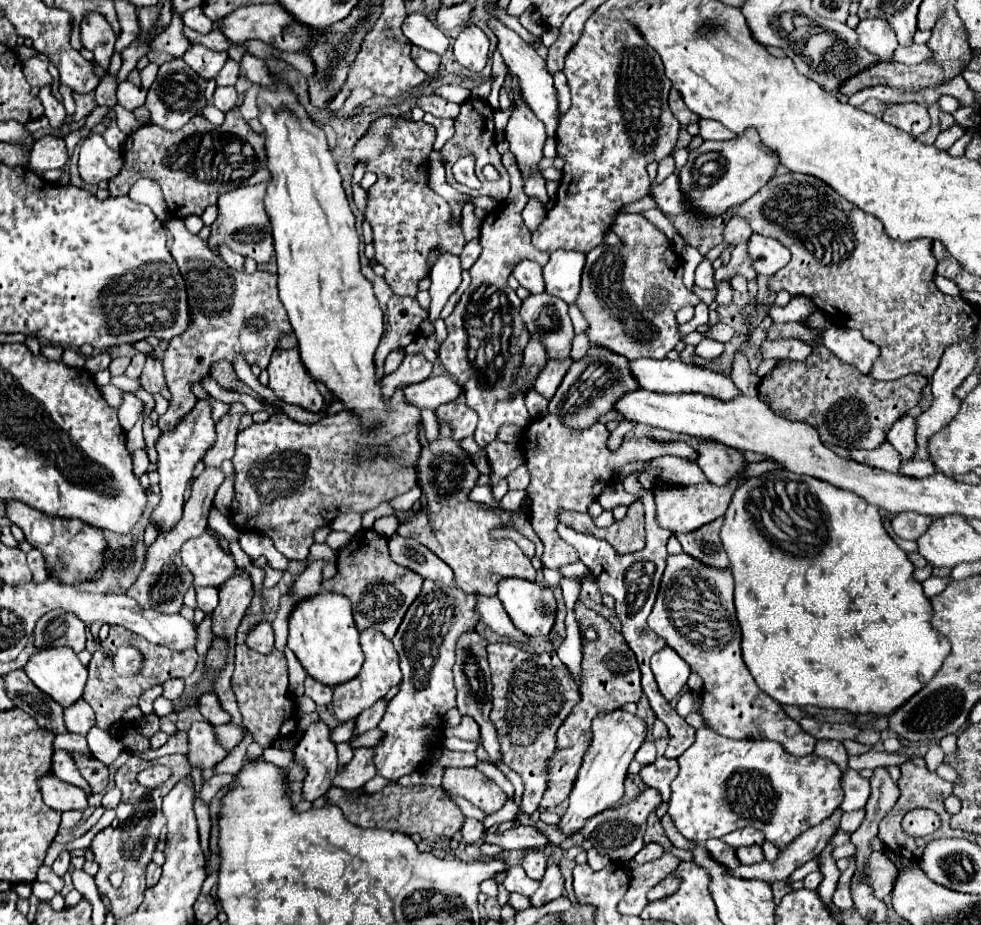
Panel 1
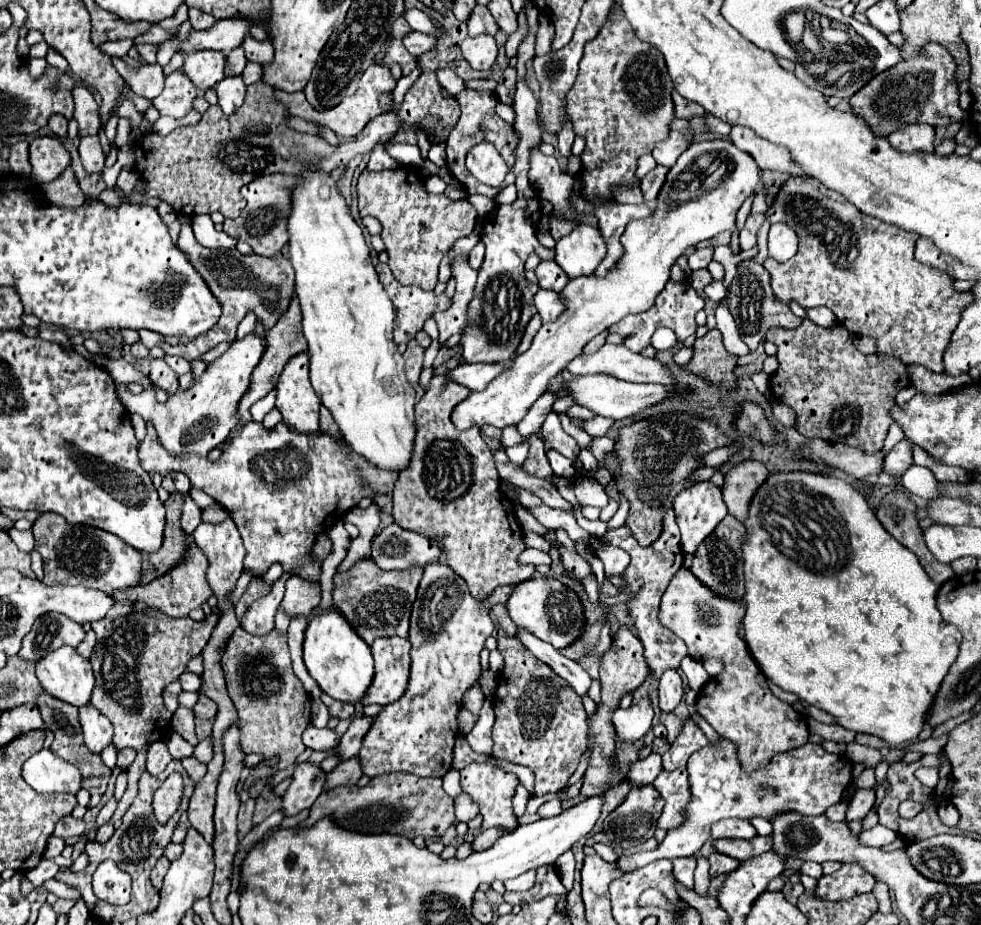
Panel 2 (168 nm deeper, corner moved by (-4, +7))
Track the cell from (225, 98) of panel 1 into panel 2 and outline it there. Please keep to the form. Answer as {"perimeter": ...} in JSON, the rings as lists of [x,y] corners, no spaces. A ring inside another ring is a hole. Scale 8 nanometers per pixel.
{"perimeter":[[[225,77],[217,87],[217,97],[219,97],[219,107],[231,115],[233,111],[237,111],[243,105],[243,97],[245,97],[245,83],[241,77]]]}

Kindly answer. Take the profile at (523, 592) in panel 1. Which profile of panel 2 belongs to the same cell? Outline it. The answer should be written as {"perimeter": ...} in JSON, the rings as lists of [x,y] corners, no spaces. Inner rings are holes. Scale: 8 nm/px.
{"perimeter":[[[539,577],[519,583],[507,601],[507,609],[517,627],[533,633],[545,643],[551,643],[559,651],[573,645],[585,627],[585,609],[581,599],[573,589],[565,587],[559,579],[553,577]]]}

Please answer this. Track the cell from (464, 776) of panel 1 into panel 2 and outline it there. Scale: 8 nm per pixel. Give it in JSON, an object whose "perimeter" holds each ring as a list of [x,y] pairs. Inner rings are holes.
{"perimeter":[[[473,763],[465,769],[461,769],[461,787],[465,793],[469,793],[473,797],[473,801],[477,801],[477,805],[481,809],[481,815],[483,815],[481,829],[501,827],[503,831],[513,831],[515,827],[519,827],[517,817],[513,813],[513,803],[511,803],[517,785],[519,785],[519,779],[515,773],[509,773],[491,763]]]}

